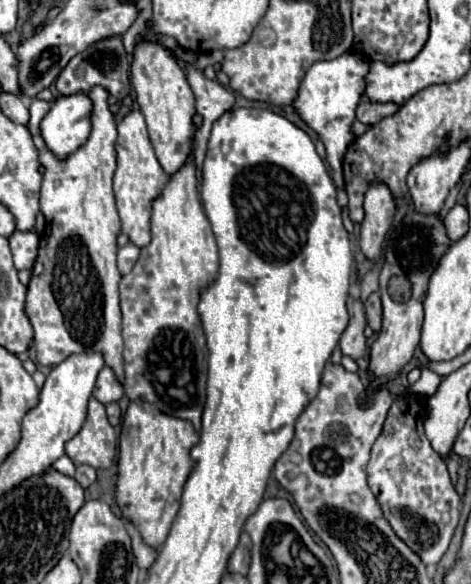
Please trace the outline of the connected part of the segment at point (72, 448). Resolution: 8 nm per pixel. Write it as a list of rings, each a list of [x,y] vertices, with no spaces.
[[[89,399],[87,419],[81,431],[65,443],[65,453],[75,465],[85,463],[95,469],[107,469],[117,455],[117,433],[107,421],[105,405]]]

